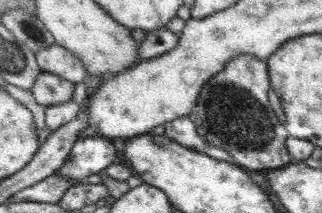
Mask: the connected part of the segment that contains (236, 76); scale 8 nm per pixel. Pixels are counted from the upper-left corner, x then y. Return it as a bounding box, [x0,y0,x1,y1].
[193,55,294,171]

